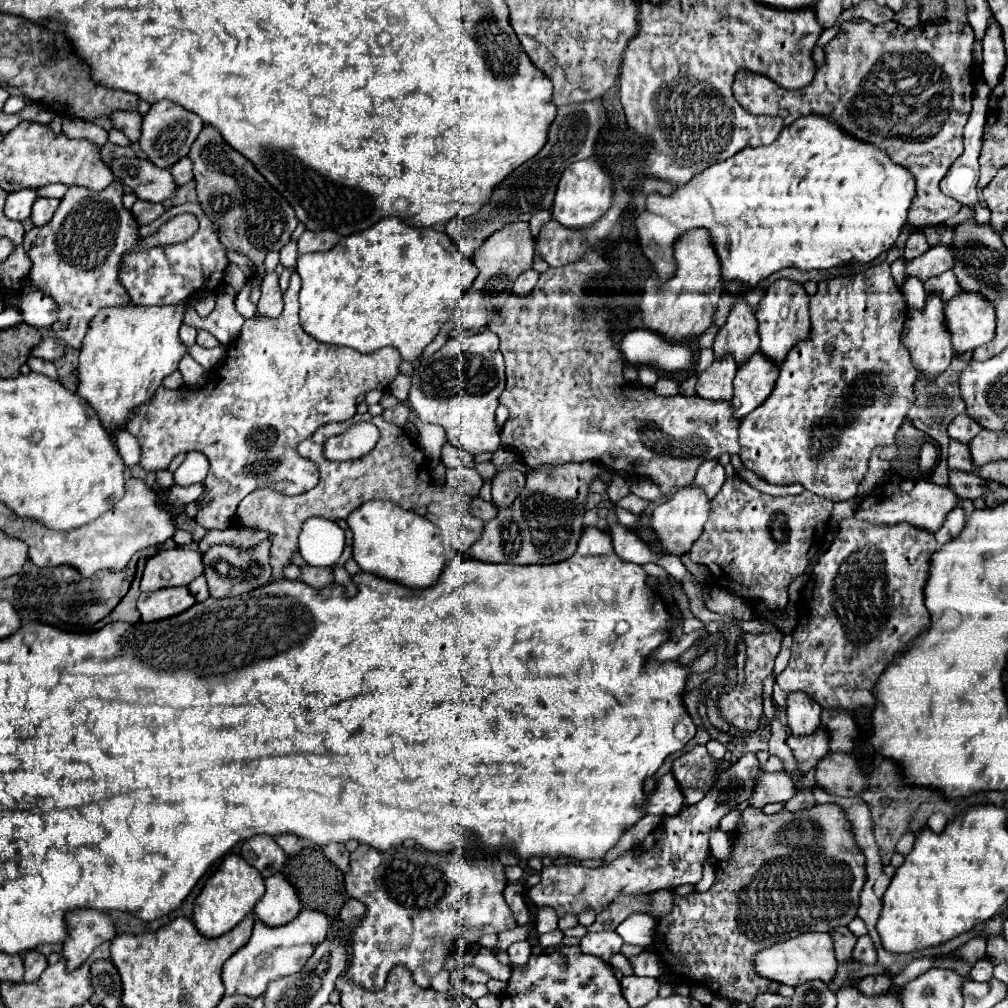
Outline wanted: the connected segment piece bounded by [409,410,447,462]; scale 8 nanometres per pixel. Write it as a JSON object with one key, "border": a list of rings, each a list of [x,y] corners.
{"border":[[[411,410],[411,414],[409,414],[409,422],[419,430],[419,446],[421,446],[423,454],[425,454],[431,462],[439,462],[441,444],[447,442],[444,429],[438,425],[421,422],[421,420],[415,416],[413,410]]]}

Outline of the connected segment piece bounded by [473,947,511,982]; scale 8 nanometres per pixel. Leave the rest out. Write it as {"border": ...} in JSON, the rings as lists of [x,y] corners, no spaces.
{"border":[[[481,947],[473,956],[473,966],[481,968],[491,978],[507,982],[511,978],[511,966],[503,965],[497,961],[489,948]]]}

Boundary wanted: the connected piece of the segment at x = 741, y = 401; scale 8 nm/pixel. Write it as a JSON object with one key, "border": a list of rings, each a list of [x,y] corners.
{"border":[[[755,352],[745,364],[737,368],[735,376],[735,396],[733,408],[737,418],[745,418],[751,410],[761,406],[761,402],[771,394],[775,380],[779,378],[779,366],[765,358],[763,352]]]}

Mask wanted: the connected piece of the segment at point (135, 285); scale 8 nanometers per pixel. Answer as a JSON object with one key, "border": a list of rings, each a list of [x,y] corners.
{"border":[[[199,204],[173,206],[163,216],[159,216],[155,222],[141,226],[139,236],[143,236],[143,238],[153,236],[167,220],[171,220],[183,212],[191,212],[199,220],[199,230],[189,240],[179,242],[179,244],[153,246],[153,248],[147,248],[145,252],[131,252],[129,256],[125,256],[119,280],[131,294],[133,304],[145,304],[145,306],[179,304],[179,302],[185,302],[191,294],[195,294],[199,288],[215,290],[221,284],[221,276],[223,276],[225,264],[229,264],[229,260],[225,256],[225,250],[221,248],[217,234],[213,232],[213,222],[203,214]]]}

